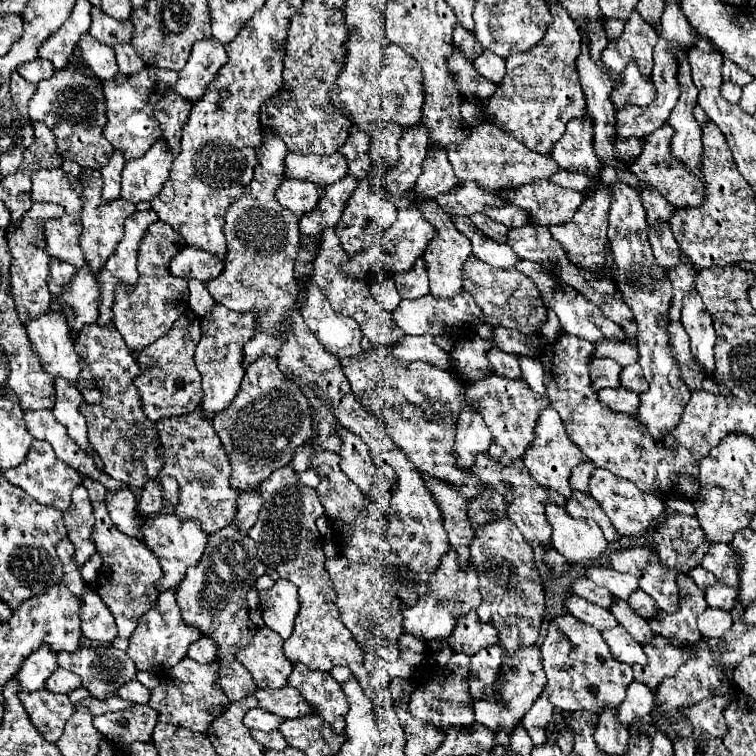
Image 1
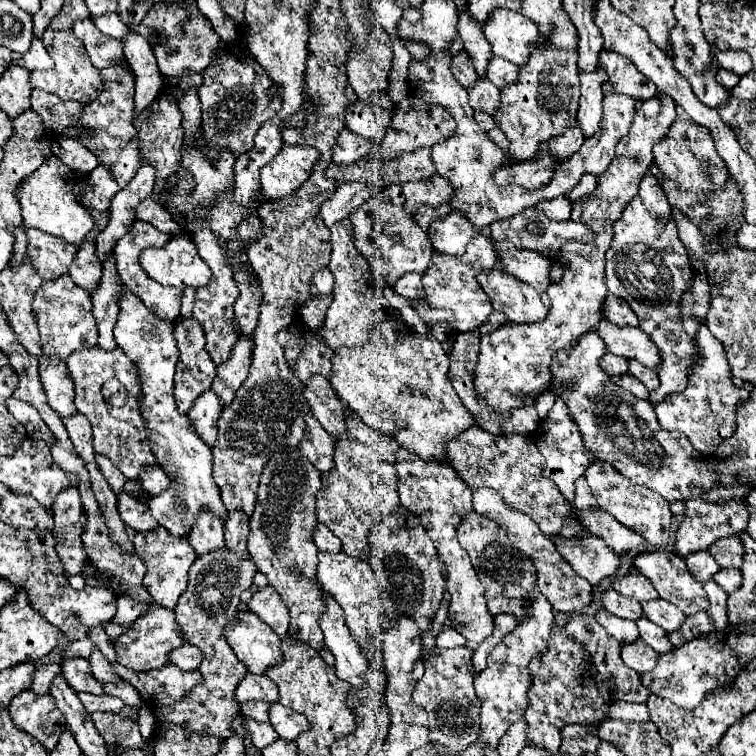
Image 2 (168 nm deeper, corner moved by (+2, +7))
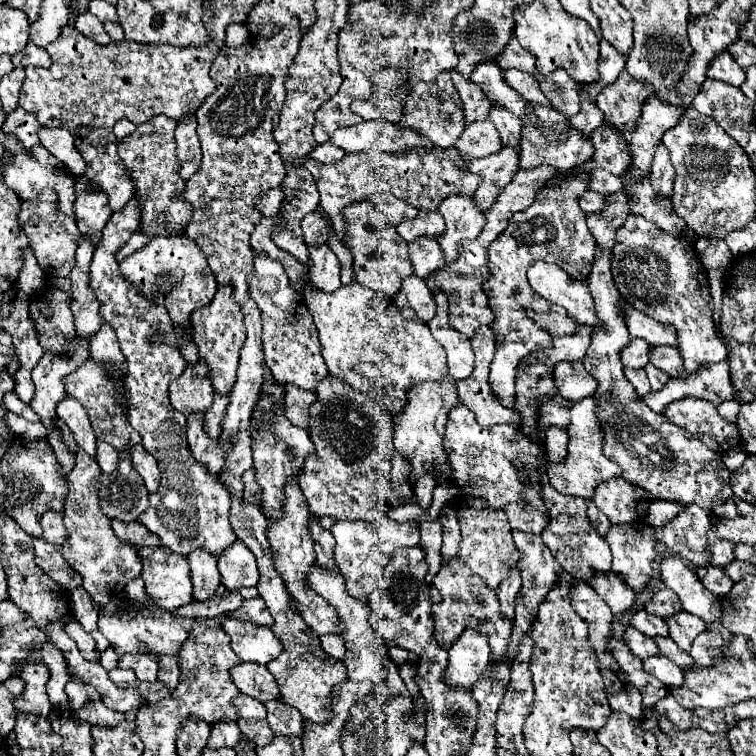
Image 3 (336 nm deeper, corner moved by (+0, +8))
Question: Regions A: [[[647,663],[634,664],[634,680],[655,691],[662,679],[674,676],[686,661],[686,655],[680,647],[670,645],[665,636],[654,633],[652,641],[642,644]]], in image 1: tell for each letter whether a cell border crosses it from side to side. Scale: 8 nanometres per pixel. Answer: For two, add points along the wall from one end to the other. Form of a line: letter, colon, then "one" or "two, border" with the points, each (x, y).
A: one

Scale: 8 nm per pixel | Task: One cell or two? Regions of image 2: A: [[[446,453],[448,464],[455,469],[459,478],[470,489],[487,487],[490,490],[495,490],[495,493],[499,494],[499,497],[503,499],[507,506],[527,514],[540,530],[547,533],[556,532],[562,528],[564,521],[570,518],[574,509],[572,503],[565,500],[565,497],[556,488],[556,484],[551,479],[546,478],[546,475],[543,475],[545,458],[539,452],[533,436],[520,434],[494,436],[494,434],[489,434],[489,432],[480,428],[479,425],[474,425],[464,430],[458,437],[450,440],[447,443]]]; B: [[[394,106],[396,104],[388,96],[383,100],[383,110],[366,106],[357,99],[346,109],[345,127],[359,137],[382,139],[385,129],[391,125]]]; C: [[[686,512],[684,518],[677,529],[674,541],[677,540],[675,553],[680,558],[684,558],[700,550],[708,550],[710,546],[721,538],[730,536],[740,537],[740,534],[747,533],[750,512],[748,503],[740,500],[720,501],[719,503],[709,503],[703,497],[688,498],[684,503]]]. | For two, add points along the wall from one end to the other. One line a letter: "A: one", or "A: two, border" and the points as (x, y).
A: one
B: one
C: one

